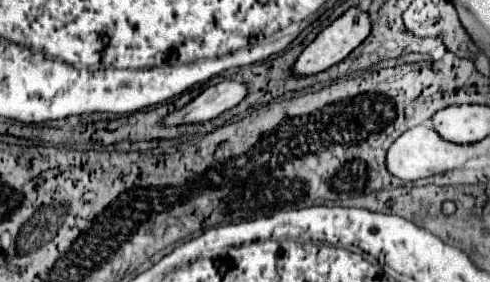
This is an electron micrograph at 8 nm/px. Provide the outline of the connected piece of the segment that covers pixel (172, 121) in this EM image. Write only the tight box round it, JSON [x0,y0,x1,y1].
[163,81,247,127]

